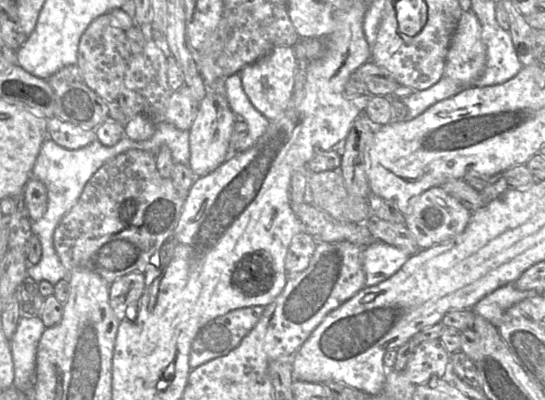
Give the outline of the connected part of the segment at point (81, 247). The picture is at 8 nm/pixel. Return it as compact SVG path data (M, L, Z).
M138 149L128 150L109 160L88 180L77 204L62 218L56 227L53 235L54 248L62 265L68 273L74 268L84 268L98 274L109 284L112 284L118 278L133 272L144 274L152 255L159 251L163 243L177 226L182 213L184 201L185 199L179 195L174 187L172 179L162 178L158 173L155 154Z

